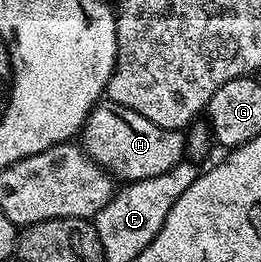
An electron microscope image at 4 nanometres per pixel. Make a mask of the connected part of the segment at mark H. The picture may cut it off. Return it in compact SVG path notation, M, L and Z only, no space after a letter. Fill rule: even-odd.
M107 99L101 100L100 104L95 105L90 111L90 115L84 121L83 137L82 148L90 155L90 159L94 159L94 163L98 163L107 173L111 173L113 178L124 183L162 175L186 157L186 137L181 130L158 127L158 123L150 123L146 115L138 115L138 111L130 111L130 107L122 107Z

